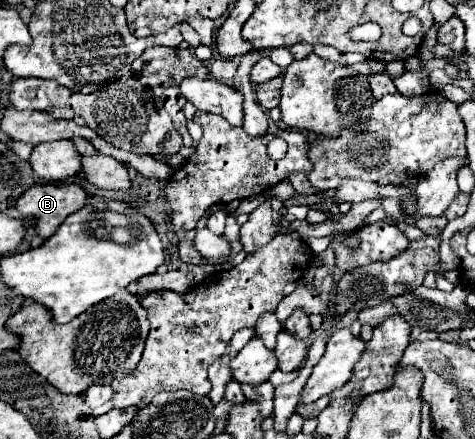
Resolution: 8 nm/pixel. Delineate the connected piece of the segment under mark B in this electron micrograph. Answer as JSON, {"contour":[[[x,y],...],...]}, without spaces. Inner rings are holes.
{"contour":[[[75,182],[35,184],[31,190],[27,190],[27,194],[21,194],[17,200],[17,210],[25,218],[31,218],[41,238],[49,238],[69,214],[87,204],[85,200],[85,190]]]}

